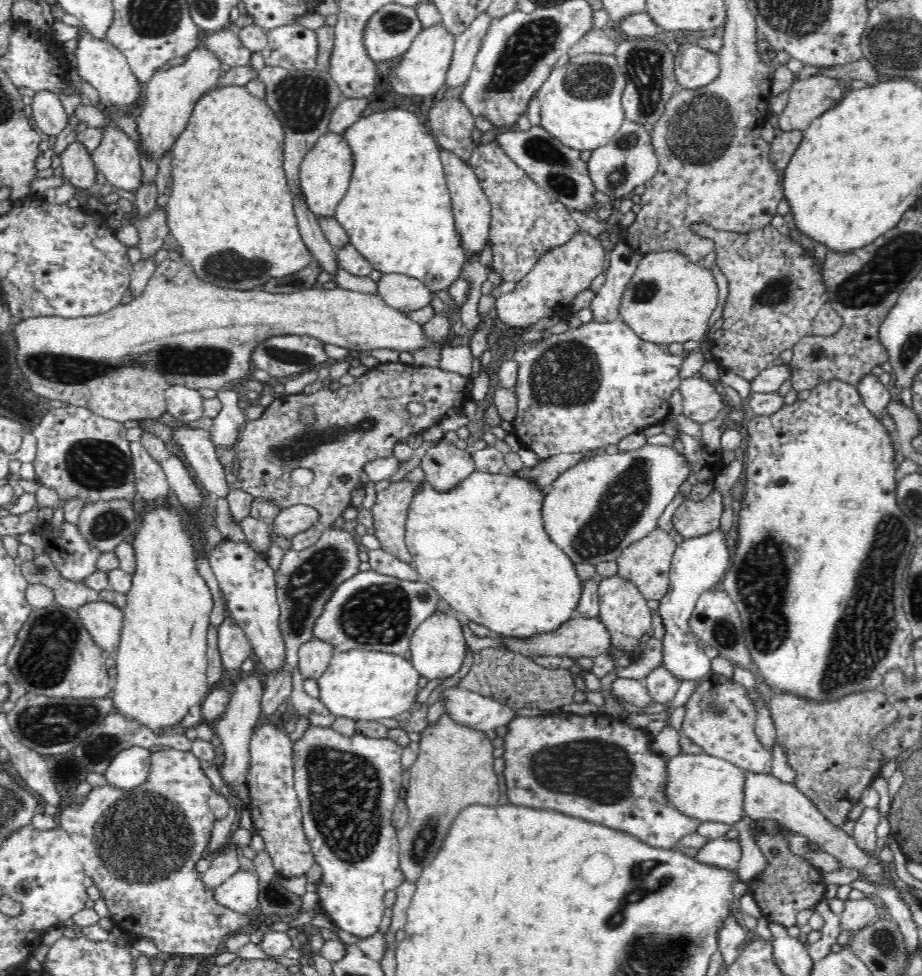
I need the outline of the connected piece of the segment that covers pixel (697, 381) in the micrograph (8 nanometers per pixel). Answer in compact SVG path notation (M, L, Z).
M688 377L681 380L679 388L684 399L682 414L700 425L716 419L728 403L726 396L719 394L714 384L706 378Z

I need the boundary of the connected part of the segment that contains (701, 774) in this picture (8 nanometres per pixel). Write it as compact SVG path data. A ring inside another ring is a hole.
M682 753L667 757L666 794L672 804L686 816L701 822L736 824L745 815L746 773L744 768L708 753Z

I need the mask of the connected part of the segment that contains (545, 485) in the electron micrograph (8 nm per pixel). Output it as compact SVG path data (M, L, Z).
M582 454L555 455L548 459L539 461L531 467L524 466L522 470L516 470L518 475L534 479L538 483L538 489L542 494L546 494L551 484L560 476L560 473L566 472L571 466L580 463Z

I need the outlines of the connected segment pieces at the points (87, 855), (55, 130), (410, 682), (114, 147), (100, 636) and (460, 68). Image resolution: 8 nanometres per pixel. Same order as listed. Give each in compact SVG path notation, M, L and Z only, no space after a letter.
M159 748L152 751L151 754L151 768L149 769L147 779L143 785L132 789L131 792L122 791L120 788L112 786L104 786L104 788L98 788L98 790L92 790L90 792L90 798L86 800L86 804L78 810L78 806L72 802L72 804L66 804L60 812L60 826L63 830L68 832L68 836L76 836L76 844L84 844L84 872L86 876L90 876L96 886L102 890L104 894L104 900L111 912L111 918L114 924L124 930L124 933L128 936L140 936L140 938L154 939L156 946L166 954L174 955L192 955L192 956L208 956L215 955L218 946L224 936L229 933L234 934L234 930L240 931L242 926L246 926L250 922L250 918L246 916L246 913L236 913L236 911L229 910L220 904L217 904L215 896L212 896L212 892L206 892L200 876L196 874L196 862L205 856L206 846L210 842L210 835L212 829L214 829L214 813L208 806L208 799L214 792L213 783L208 779L200 759L194 756L194 753L190 750L180 751L173 748Z
M36 93L32 101L34 123L49 137L57 137L67 127L69 118L56 93Z
M352 649L334 653L329 661L328 670L317 679L319 699L334 716L346 716L356 721L394 718L416 702L421 676L414 669L412 660L402 654Z
M108 120L108 122L106 122L104 138L100 146L92 151L91 158L98 173L104 176L109 189L116 188L134 193L144 186L145 179L143 178L143 170L136 143L134 143L126 133L116 129L113 121Z
M104 600L90 601L77 611L94 642L113 655L120 644L123 611Z
M484 10L456 38L454 55L451 56L451 63L445 78L446 86L449 89L454 88L454 86L460 86L460 84L464 84L469 79L476 55L480 52L484 37L488 36L487 30L494 19L494 16Z

